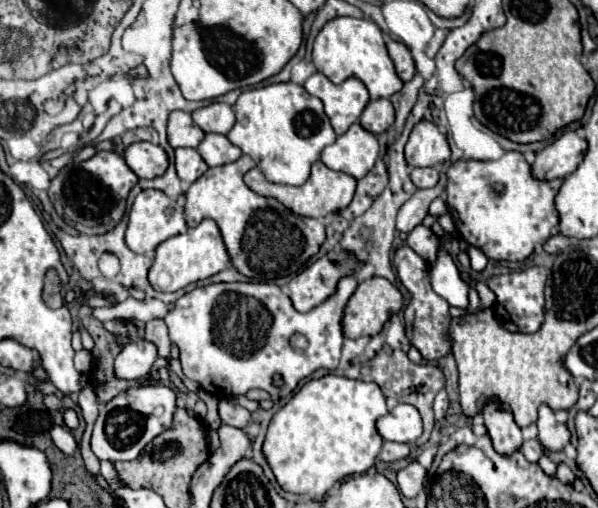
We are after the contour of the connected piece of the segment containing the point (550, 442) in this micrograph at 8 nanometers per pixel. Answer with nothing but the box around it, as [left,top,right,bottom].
[536,404,570,452]

